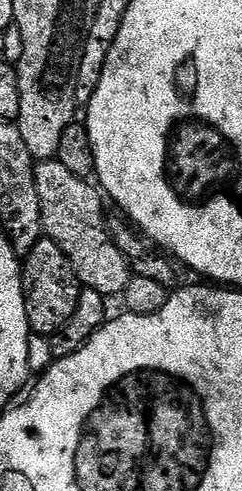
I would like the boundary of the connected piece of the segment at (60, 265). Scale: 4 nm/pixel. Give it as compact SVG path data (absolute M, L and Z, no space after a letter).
M41 237L31 250L25 251L22 267L22 291L26 297L28 324L35 334L55 334L76 310L80 283L68 256L48 237Z

